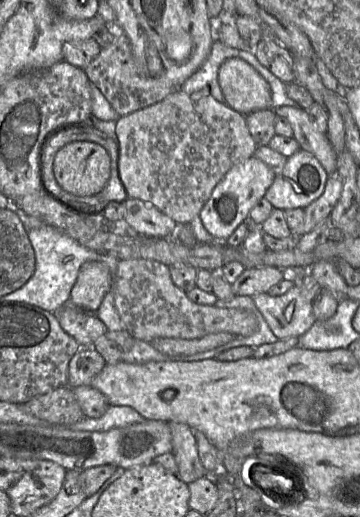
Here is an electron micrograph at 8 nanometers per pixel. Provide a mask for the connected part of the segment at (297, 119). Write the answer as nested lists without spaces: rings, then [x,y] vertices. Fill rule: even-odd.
[[[281,106],[274,109],[277,116],[285,118],[293,130],[299,148],[314,155],[328,175],[337,172],[338,154],[329,142],[326,132],[320,132],[304,109],[297,106]]]

